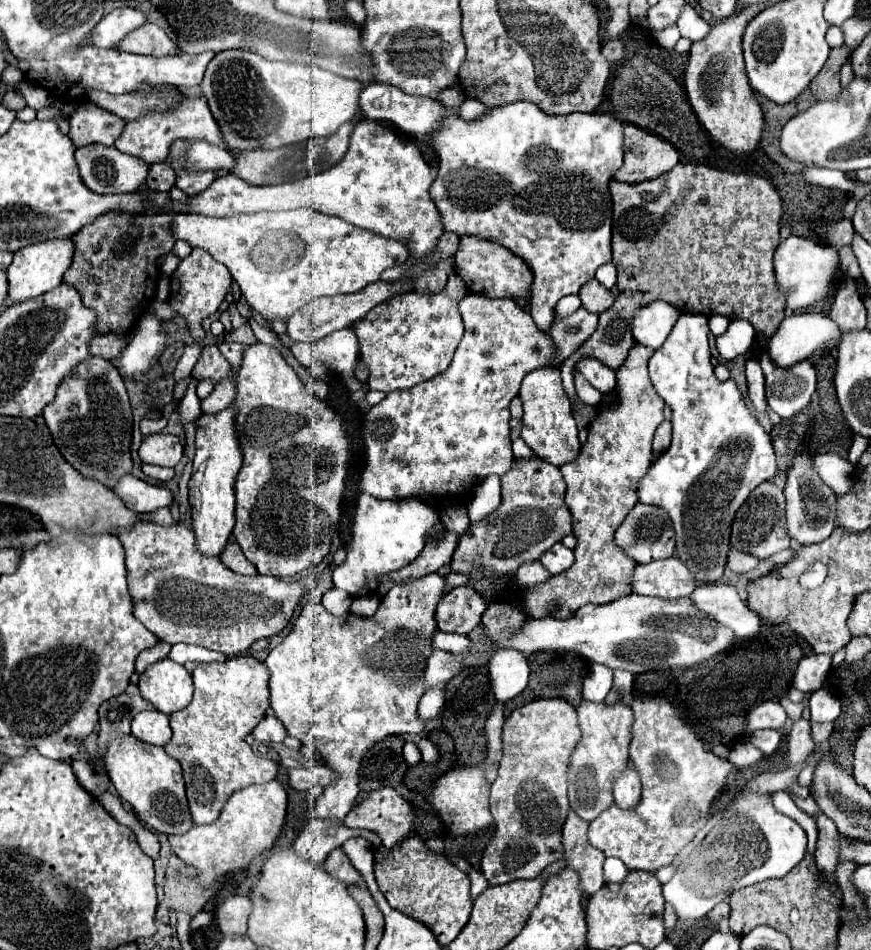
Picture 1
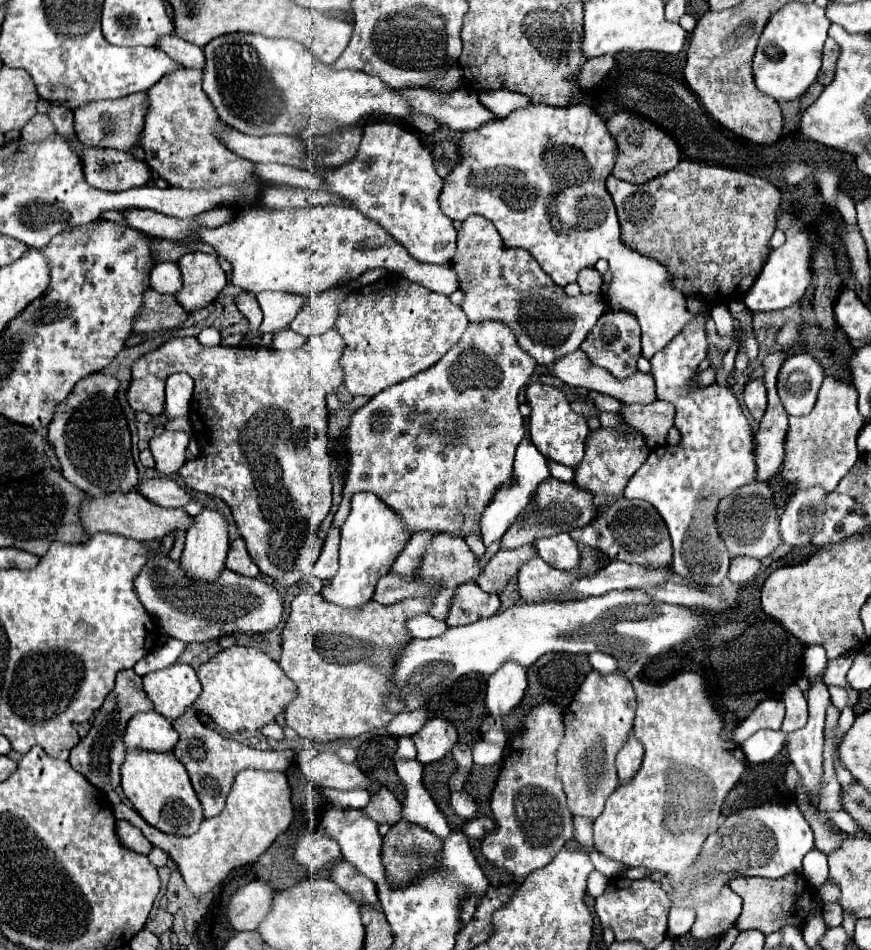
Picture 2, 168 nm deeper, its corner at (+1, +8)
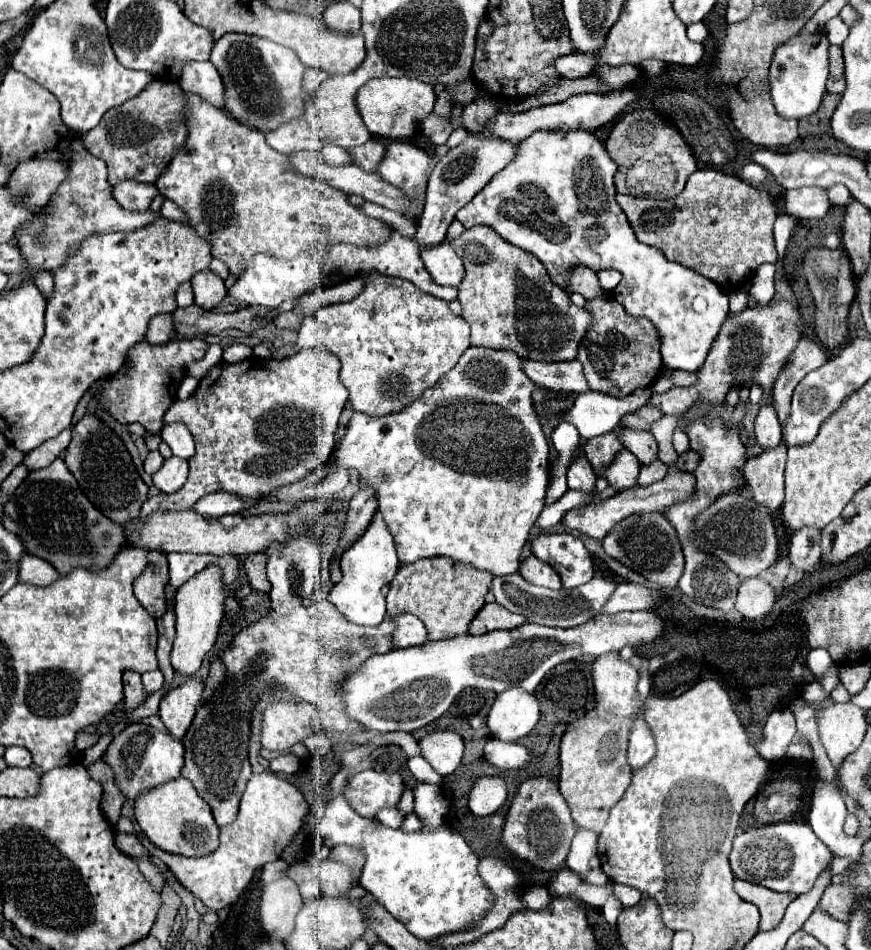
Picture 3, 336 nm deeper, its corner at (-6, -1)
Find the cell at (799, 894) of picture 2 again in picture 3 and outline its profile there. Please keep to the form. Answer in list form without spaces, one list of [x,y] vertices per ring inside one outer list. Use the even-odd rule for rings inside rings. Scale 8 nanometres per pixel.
[[[735,879],[735,891],[743,901],[757,905],[757,909],[761,913],[759,931],[775,929],[781,923],[787,905],[793,899],[797,899],[795,893],[777,893],[777,891],[767,889],[767,887],[747,883],[747,881],[741,881],[741,879]]]

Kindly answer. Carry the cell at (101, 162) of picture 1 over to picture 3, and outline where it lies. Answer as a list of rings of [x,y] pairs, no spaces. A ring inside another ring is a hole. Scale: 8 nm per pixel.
[[[121,181],[113,185],[113,197],[115,201],[131,211],[143,211],[151,205],[153,197],[159,195],[159,189],[153,183],[141,183],[141,181]]]

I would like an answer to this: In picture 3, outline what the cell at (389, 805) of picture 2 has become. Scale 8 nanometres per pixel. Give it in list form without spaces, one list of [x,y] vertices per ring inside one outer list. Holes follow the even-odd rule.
[[[411,789],[403,791],[403,797],[401,797],[401,801],[397,803],[397,811],[401,811],[403,815],[409,815],[409,813],[413,811],[413,791],[411,791]]]

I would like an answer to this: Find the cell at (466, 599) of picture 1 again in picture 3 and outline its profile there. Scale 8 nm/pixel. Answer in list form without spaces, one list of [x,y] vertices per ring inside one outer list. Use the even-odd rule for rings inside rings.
[[[491,601],[491,603],[485,603],[479,609],[479,613],[473,617],[473,621],[469,625],[469,633],[483,635],[483,633],[489,633],[495,629],[513,629],[513,627],[523,625],[525,621],[527,621],[525,617],[511,613],[505,607],[501,607],[499,603]]]

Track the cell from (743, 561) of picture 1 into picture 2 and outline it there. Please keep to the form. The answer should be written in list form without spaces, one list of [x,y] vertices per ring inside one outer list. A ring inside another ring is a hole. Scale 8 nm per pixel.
[[[738,556],[738,558],[732,558],[728,580],[738,586],[750,586],[756,580],[758,570],[760,570],[760,562],[756,558]]]

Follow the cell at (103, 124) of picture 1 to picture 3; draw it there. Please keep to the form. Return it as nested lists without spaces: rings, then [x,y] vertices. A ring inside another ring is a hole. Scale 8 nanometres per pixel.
[[[153,81],[139,97],[107,111],[103,121],[83,135],[83,143],[89,153],[107,163],[111,185],[125,179],[155,183],[155,177],[167,167],[167,161],[171,161],[185,137],[183,93],[179,93],[175,83]]]

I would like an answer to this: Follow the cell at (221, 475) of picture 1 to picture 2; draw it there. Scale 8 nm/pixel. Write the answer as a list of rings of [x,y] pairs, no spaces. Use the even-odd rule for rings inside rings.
[[[208,506],[202,510],[202,514],[196,516],[196,524],[188,530],[186,534],[186,546],[180,558],[182,568],[186,570],[186,574],[194,580],[202,580],[202,582],[212,582],[218,580],[220,572],[226,568],[226,554],[228,554],[230,542],[228,542],[228,524],[222,516],[220,510],[216,510],[214,506]]]

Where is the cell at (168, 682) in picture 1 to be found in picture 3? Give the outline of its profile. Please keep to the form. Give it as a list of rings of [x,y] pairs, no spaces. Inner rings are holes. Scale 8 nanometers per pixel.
[[[189,677],[185,683],[163,695],[159,703],[159,717],[173,737],[183,739],[185,731],[189,729],[195,709],[203,699],[203,687],[205,685],[201,679]]]

